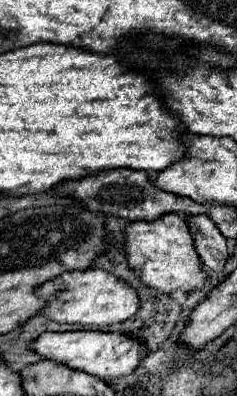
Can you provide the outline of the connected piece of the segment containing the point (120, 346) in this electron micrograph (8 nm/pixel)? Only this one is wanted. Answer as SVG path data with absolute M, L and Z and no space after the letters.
M84 330L44 332L32 342L32 350L46 360L64 364L72 370L80 370L80 372L86 372L96 378L126 376L128 372L132 372L138 366L138 362L144 358L144 354L148 354L148 350L138 340L134 340L122 332L102 332L102 330L98 330L98 332L92 332L92 330L88 330L88 332L84 332Z

